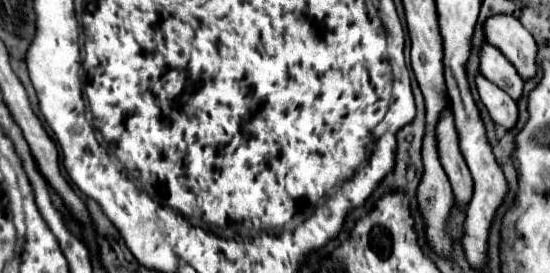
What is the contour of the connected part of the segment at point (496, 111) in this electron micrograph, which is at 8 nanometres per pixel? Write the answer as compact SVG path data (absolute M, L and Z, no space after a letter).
M477 75L477 91L485 107L489 109L491 119L511 131L517 125L519 119L519 109L517 103L499 87L495 87L491 81L487 81L483 75Z

